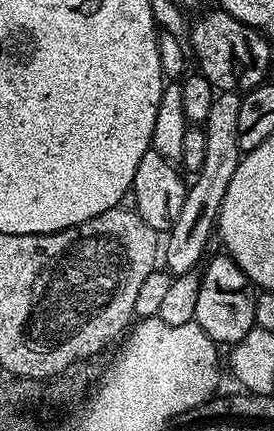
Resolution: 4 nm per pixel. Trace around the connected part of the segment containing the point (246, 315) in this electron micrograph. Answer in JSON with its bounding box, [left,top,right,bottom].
[194,255,255,347]

